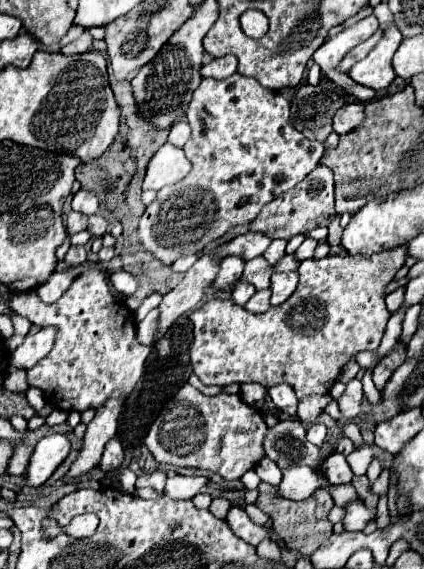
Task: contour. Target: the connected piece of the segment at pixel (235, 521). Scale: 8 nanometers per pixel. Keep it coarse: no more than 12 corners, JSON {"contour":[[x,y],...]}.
{"contour":[[230,507],[226,521],[240,539],[258,547],[270,537],[268,529],[246,515]]}

